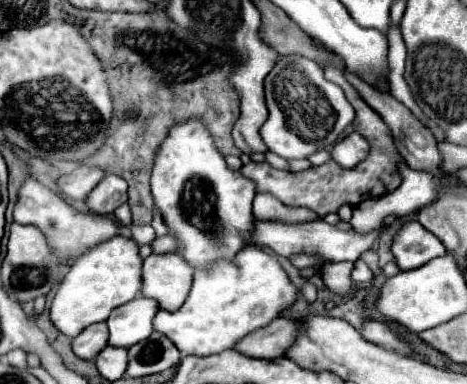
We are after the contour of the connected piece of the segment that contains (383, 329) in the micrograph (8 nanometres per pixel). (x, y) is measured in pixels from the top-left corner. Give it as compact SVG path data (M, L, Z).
M364 321L366 327L366 339L378 345L390 345L392 349L400 351L400 353L410 353L410 347L386 325L386 323L378 323L378 321Z

